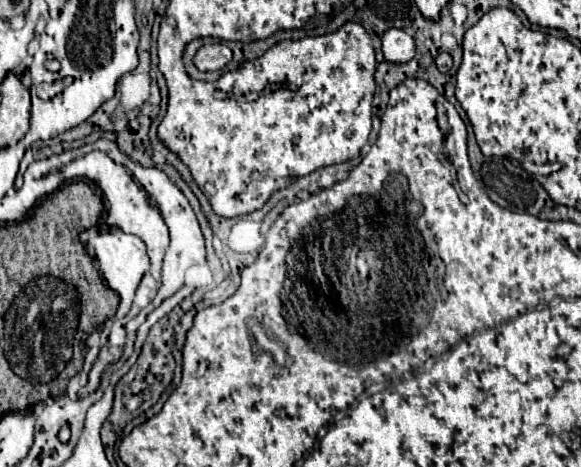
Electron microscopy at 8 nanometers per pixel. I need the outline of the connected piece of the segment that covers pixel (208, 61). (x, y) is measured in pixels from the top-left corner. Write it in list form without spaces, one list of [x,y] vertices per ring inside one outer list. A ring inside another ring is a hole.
[[[205,44],[193,58],[195,66],[199,70],[221,70],[223,66],[227,66],[233,58],[233,52],[225,46],[225,44]]]

